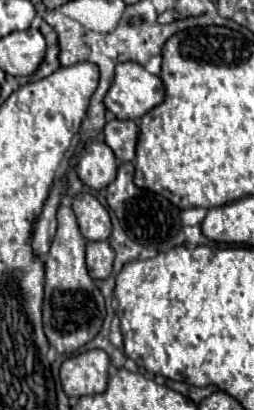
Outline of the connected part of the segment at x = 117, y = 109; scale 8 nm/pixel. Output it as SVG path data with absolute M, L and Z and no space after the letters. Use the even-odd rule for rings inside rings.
M123 62L115 68L115 78L103 104L119 120L139 120L155 108L163 96L165 88L159 76L145 72L145 68L135 62Z

